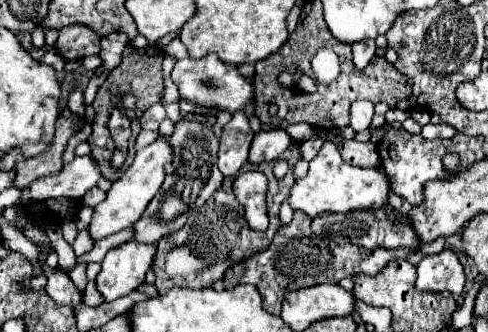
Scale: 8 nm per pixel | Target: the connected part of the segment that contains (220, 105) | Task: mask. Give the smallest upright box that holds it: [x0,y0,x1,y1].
[172,54,254,114]

